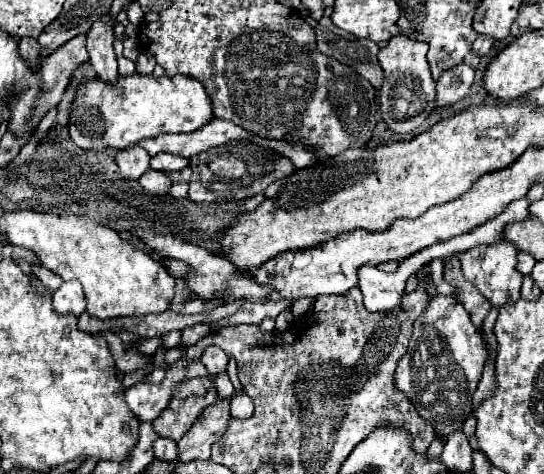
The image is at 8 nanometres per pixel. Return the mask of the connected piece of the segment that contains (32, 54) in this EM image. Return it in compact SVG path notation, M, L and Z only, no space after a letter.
M23 37L19 41L19 55L29 63L37 63L39 61L39 43L37 43L37 39Z

